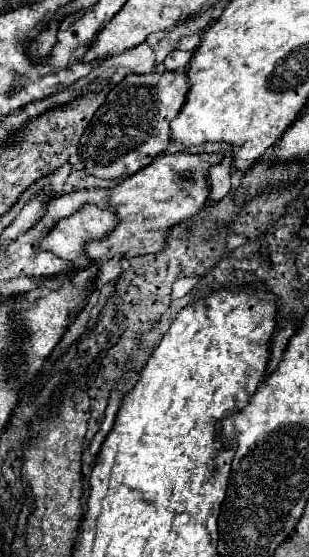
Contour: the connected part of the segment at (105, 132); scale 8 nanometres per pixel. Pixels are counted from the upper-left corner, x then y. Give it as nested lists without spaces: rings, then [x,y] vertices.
[[[164,71],[164,73],[148,73],[148,75],[128,75],[124,81],[120,81],[116,87],[110,89],[106,95],[106,101],[96,111],[94,119],[86,127],[78,153],[84,159],[84,169],[88,175],[102,177],[102,179],[114,179],[122,175],[132,175],[140,171],[142,167],[150,165],[160,153],[166,151],[170,143],[170,121],[180,113],[180,109],[186,103],[188,95],[188,77],[186,73],[178,71]]]

